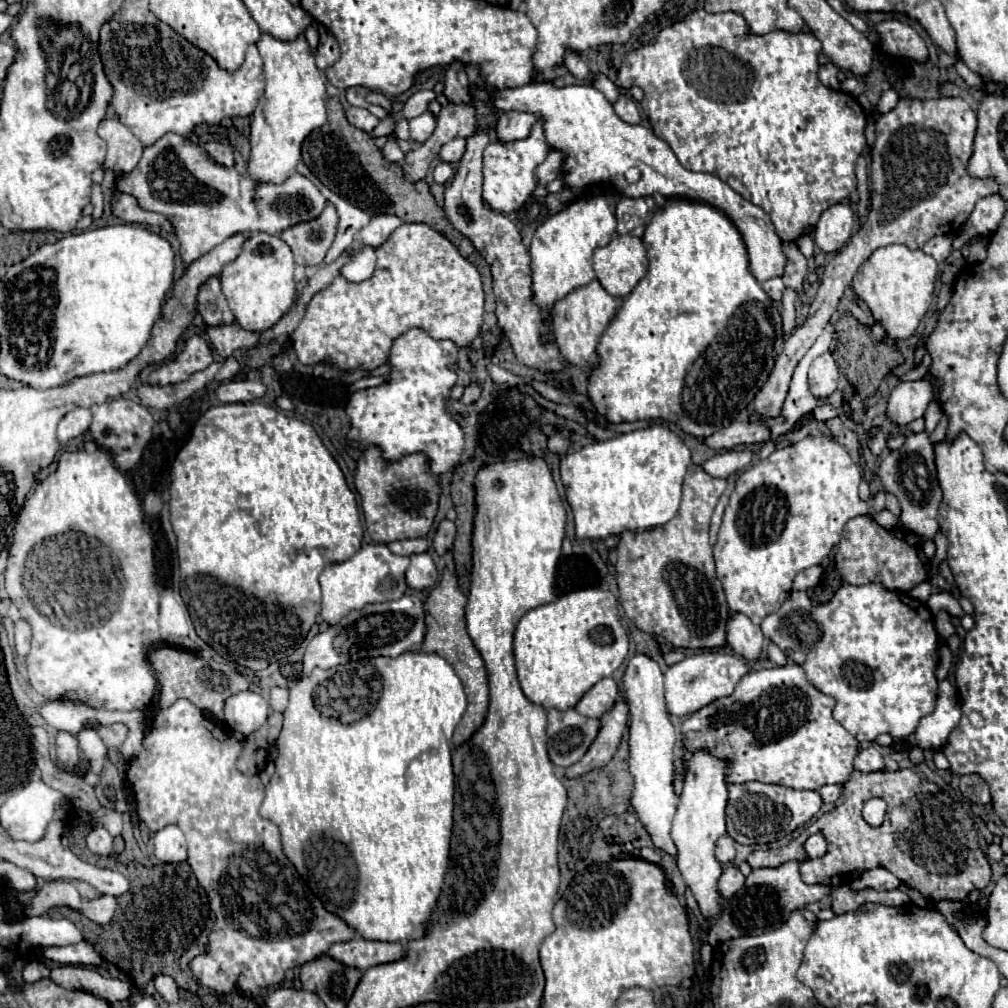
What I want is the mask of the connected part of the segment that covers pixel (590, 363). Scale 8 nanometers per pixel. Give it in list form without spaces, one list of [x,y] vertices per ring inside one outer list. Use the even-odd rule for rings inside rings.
[[[594,279],[592,283],[588,283],[586,287],[574,289],[566,299],[558,301],[554,305],[554,337],[556,337],[556,345],[560,349],[560,353],[564,355],[564,359],[572,365],[578,365],[584,371],[592,371],[598,367],[600,357],[598,357],[598,341],[602,337],[602,333],[606,331],[608,323],[612,321],[614,313],[616,313],[616,299]]]

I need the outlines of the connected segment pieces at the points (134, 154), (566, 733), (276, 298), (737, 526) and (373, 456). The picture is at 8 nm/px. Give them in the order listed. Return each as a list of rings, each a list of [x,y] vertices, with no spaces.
[[[104,119],[98,127],[98,135],[108,145],[108,153],[102,169],[112,171],[114,175],[122,175],[122,173],[130,173],[138,165],[144,151],[142,143],[118,119]]]
[[[574,709],[548,711],[548,757],[556,767],[574,765],[598,735],[598,719],[584,717]]]
[[[252,233],[246,237],[242,253],[224,267],[220,273],[222,293],[244,329],[266,331],[292,307],[296,299],[296,283],[292,279],[294,259],[290,247],[278,237],[268,233]]]
[[[806,437],[790,447],[774,451],[768,459],[742,471],[724,511],[718,543],[714,547],[716,573],[724,587],[730,611],[744,613],[756,625],[760,625],[772,611],[778,611],[790,595],[796,573],[820,565],[832,553],[848,519],[868,515],[868,505],[858,497],[860,481],[860,467],[842,445],[828,437]]]
[[[366,447],[358,459],[354,485],[362,497],[368,533],[376,543],[426,537],[430,533],[442,491],[438,475],[430,471],[430,459],[426,453],[410,453],[398,461],[388,461],[382,457],[380,447]]]

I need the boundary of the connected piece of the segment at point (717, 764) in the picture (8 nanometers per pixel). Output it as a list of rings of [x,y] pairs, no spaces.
[[[698,749],[692,753],[692,757],[686,763],[686,773],[684,773],[684,785],[680,793],[680,803],[672,821],[672,839],[678,847],[678,869],[682,877],[686,879],[688,887],[692,889],[700,911],[710,917],[718,911],[718,877],[722,873],[720,863],[714,857],[714,847],[718,837],[726,833],[726,823],[724,823],[724,811],[726,811],[726,801],[728,801],[728,787],[726,787],[726,777],[728,777],[730,761],[724,757],[712,755],[710,749]]]

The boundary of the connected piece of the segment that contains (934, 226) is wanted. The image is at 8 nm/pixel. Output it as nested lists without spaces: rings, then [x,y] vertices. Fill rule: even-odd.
[[[940,97],[938,99],[926,99],[926,101],[900,98],[898,105],[890,113],[882,115],[876,121],[876,143],[872,147],[872,165],[870,165],[870,179],[872,179],[872,199],[870,201],[872,201],[872,205],[870,205],[870,213],[868,213],[868,219],[866,219],[866,227],[862,225],[858,229],[858,233],[848,241],[848,245],[844,249],[840,249],[826,263],[816,299],[810,305],[808,319],[784,343],[784,351],[776,359],[774,371],[770,373],[768,381],[764,383],[764,387],[760,389],[760,393],[754,397],[754,401],[748,407],[748,421],[750,423],[760,423],[764,419],[776,419],[776,415],[780,413],[782,403],[786,399],[794,367],[806,355],[806,351],[812,347],[812,343],[822,333],[822,329],[830,323],[832,315],[836,313],[838,301],[844,295],[844,289],[850,287],[858,267],[872,255],[872,251],[876,251],[882,245],[890,245],[890,243],[900,243],[900,245],[906,245],[908,249],[914,249],[914,247],[920,249],[934,235],[942,235],[942,233],[954,235],[954,233],[960,231],[960,227],[964,225],[964,221],[972,213],[978,199],[984,199],[988,195],[998,193],[998,185],[996,185],[994,179],[972,179],[966,173],[966,163],[972,155],[974,133],[976,133],[976,113],[960,97]],[[898,191],[906,191],[908,197],[912,197],[912,205],[902,209],[900,215],[898,215],[898,203],[902,203],[902,201],[898,201]]]

